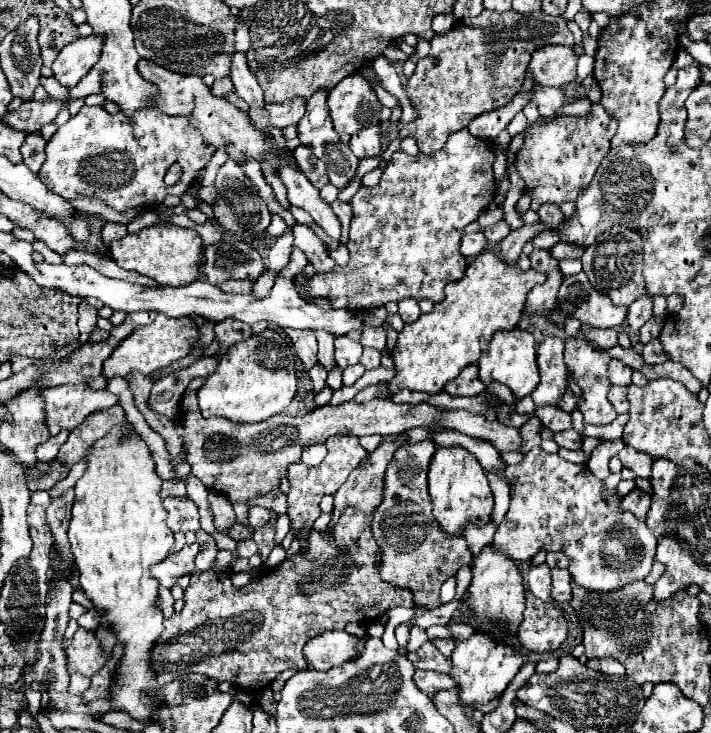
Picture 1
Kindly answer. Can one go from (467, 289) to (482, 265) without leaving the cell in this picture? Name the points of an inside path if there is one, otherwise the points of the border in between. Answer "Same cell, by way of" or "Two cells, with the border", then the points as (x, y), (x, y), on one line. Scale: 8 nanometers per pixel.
Same cell, by way of (473, 278)

